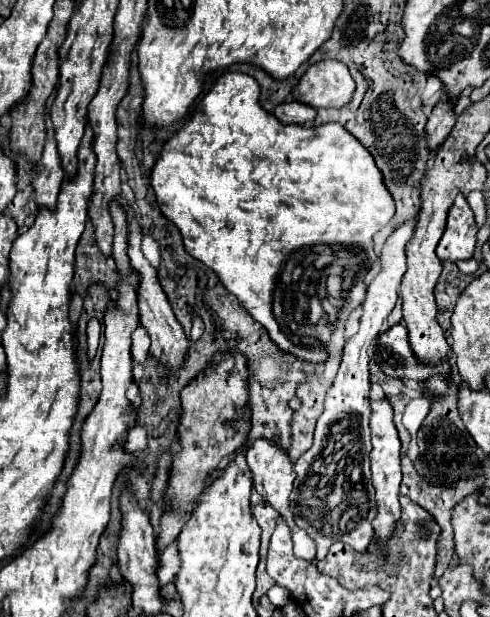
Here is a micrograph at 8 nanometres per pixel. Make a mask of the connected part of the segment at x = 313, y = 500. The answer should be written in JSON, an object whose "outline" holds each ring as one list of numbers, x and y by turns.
{"outline":[[418,217,406,219,394,233,386,239,380,251,380,273,368,287,366,301,362,303,360,329,344,347,342,363,334,385,326,395,326,409,318,419,314,431,312,447,294,463,296,479,294,491,290,495,290,507,296,519,296,525,302,527,316,543,316,557,324,557,328,547,336,541,348,543,356,551,366,551,374,539,374,513,378,505,374,499,374,487,370,481,370,427,368,427,368,349,382,331,386,317,392,313,396,299,400,295,402,277,406,273,406,245,416,229]]}

